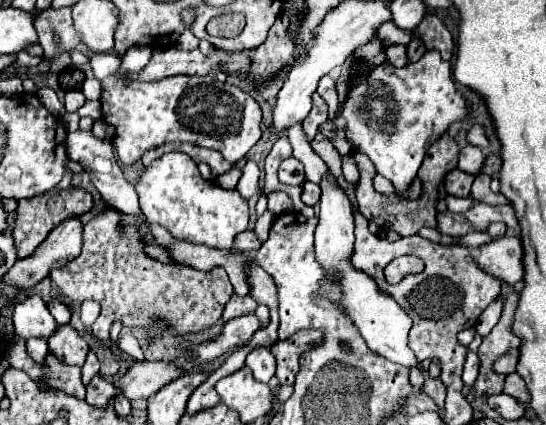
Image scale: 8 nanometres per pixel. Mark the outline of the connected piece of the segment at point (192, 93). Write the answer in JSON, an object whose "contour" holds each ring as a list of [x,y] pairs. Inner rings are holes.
{"contour":[[[133,46],[129,48],[122,57],[122,64],[118,74],[108,76],[102,80],[102,118],[106,124],[112,124],[116,128],[116,134],[112,138],[112,144],[116,146],[116,154],[124,166],[130,166],[142,158],[144,152],[158,148],[168,142],[190,142],[202,148],[218,150],[230,164],[236,164],[240,158],[246,156],[246,152],[258,142],[260,138],[260,120],[262,112],[256,100],[240,90],[234,84],[222,84],[218,82],[218,98],[216,98],[216,84],[212,84],[212,78],[202,78],[202,76],[170,76],[158,82],[130,82],[124,84],[122,79],[131,73],[140,72],[150,61],[152,48],[149,46]],[[202,100],[208,104],[202,108]]]}

